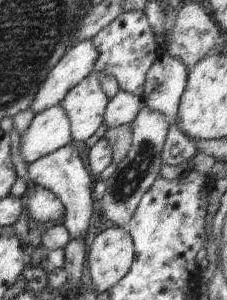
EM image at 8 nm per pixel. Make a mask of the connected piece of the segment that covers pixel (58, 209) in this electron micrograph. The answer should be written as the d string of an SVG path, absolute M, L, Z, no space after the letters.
M35 184L33 187L27 188L24 194L27 197L25 207L37 223L54 224L61 222L66 209L59 197L56 197L52 191Z

